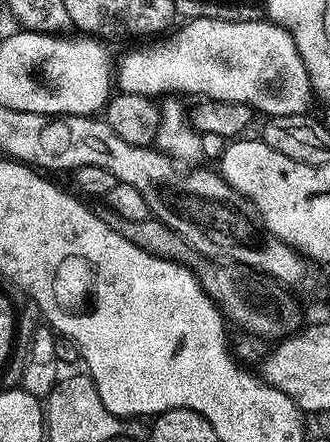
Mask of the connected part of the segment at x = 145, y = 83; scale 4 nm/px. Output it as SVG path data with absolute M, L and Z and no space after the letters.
M195 17L188 21L178 31L173 30L166 35L170 37L163 36L160 39L163 40L154 45L132 51L121 61L119 69L118 66L116 69L116 83L121 92L149 97L188 93L191 97L244 103L269 118L302 114L309 110L308 99L311 100L313 89L290 32L266 19L262 22L240 23Z

